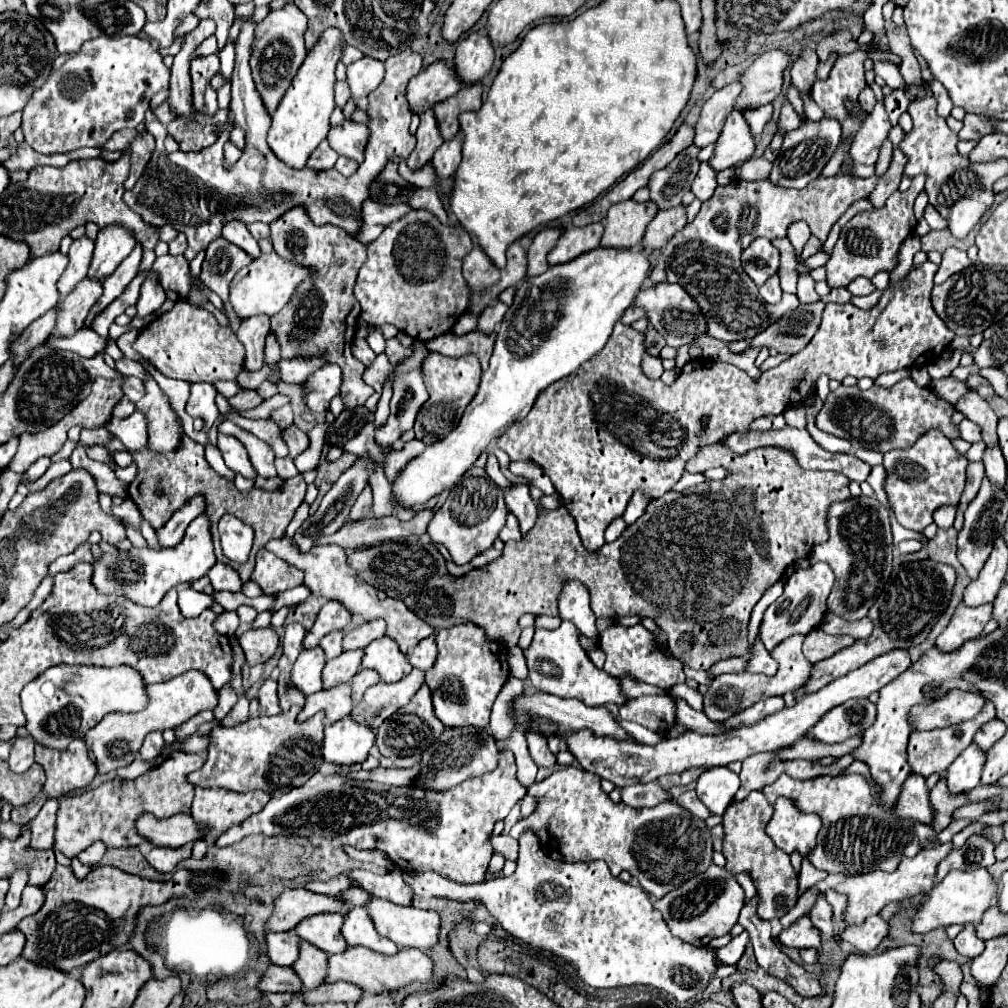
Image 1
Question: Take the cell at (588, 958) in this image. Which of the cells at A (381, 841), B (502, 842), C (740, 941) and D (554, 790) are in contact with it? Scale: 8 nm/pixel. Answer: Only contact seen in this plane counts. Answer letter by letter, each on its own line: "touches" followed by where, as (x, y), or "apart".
A: touches (444, 876)
B: touches (518, 849)
C: touches (717, 958)
D: touches (593, 860)

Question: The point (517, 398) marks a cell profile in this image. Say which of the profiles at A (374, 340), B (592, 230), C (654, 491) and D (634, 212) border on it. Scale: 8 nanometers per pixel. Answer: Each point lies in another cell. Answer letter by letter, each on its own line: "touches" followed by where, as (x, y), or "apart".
A: apart
B: touches (575, 256)
C: touches (558, 380)
D: touches (619, 247)

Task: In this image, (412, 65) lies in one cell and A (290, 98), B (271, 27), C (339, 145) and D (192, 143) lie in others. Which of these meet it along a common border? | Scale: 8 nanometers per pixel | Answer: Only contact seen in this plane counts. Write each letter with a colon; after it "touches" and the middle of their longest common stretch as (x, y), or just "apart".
A: touches (276, 154)
B: touches (252, 75)
C: touches (367, 143)
D: touches (187, 151)

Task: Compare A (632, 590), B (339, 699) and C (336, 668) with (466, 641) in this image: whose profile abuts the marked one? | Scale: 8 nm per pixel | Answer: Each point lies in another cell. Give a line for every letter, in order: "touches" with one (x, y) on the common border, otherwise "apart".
A: touches (465, 622)
B: apart
C: apart

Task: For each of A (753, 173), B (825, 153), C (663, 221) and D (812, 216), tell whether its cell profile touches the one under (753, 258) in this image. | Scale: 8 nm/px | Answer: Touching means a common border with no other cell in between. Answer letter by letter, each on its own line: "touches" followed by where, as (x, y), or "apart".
A: apart
B: apart
C: apart
D: touches (742, 263)

